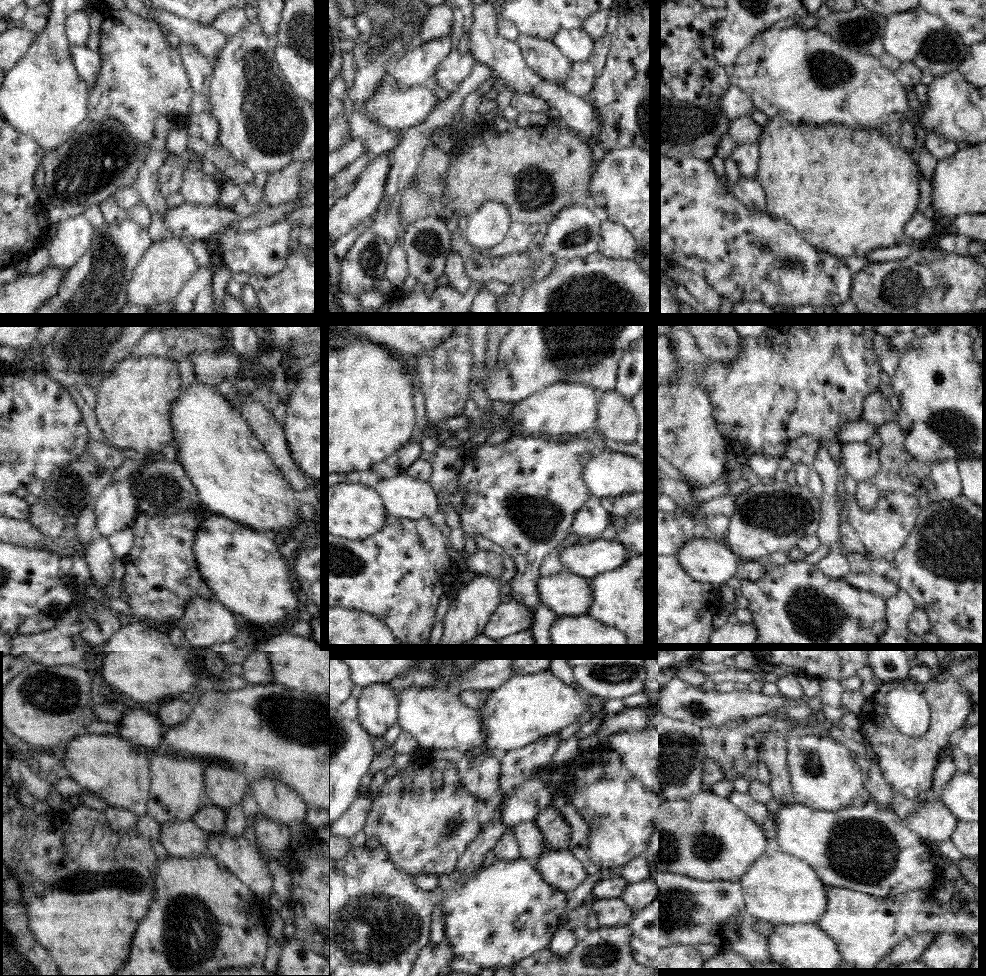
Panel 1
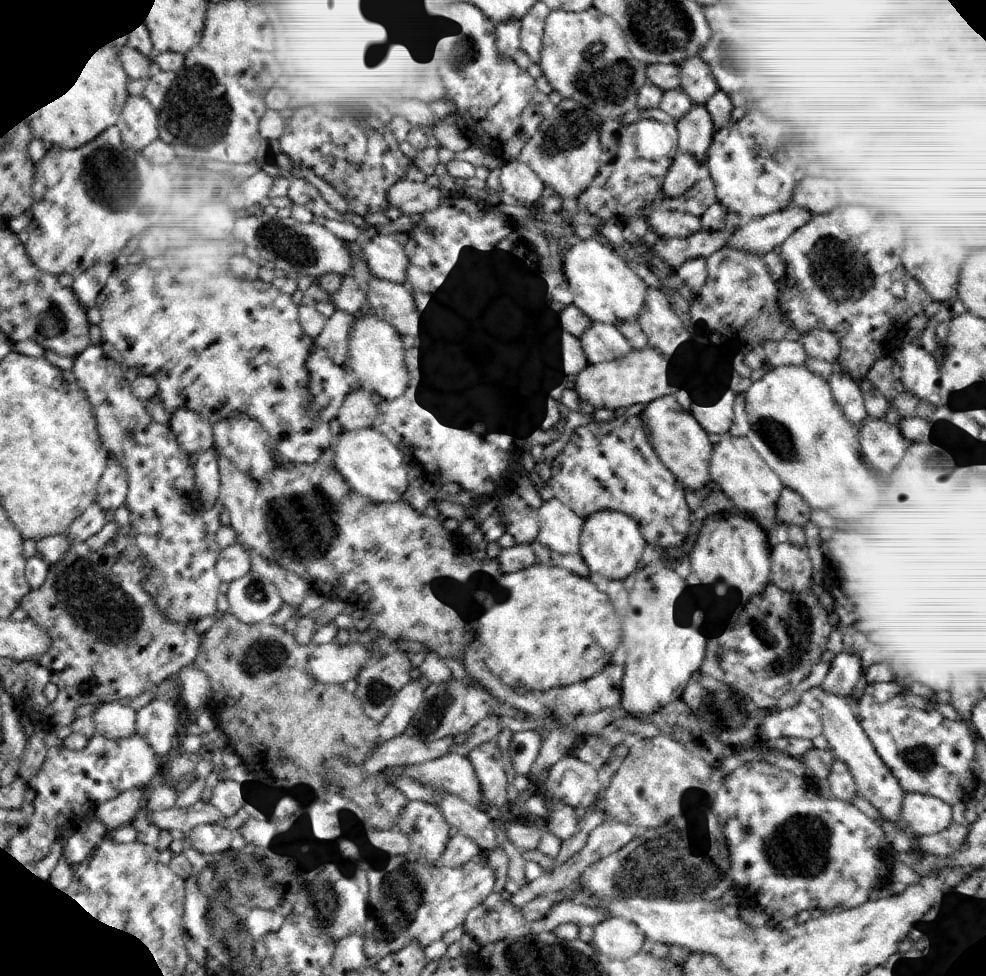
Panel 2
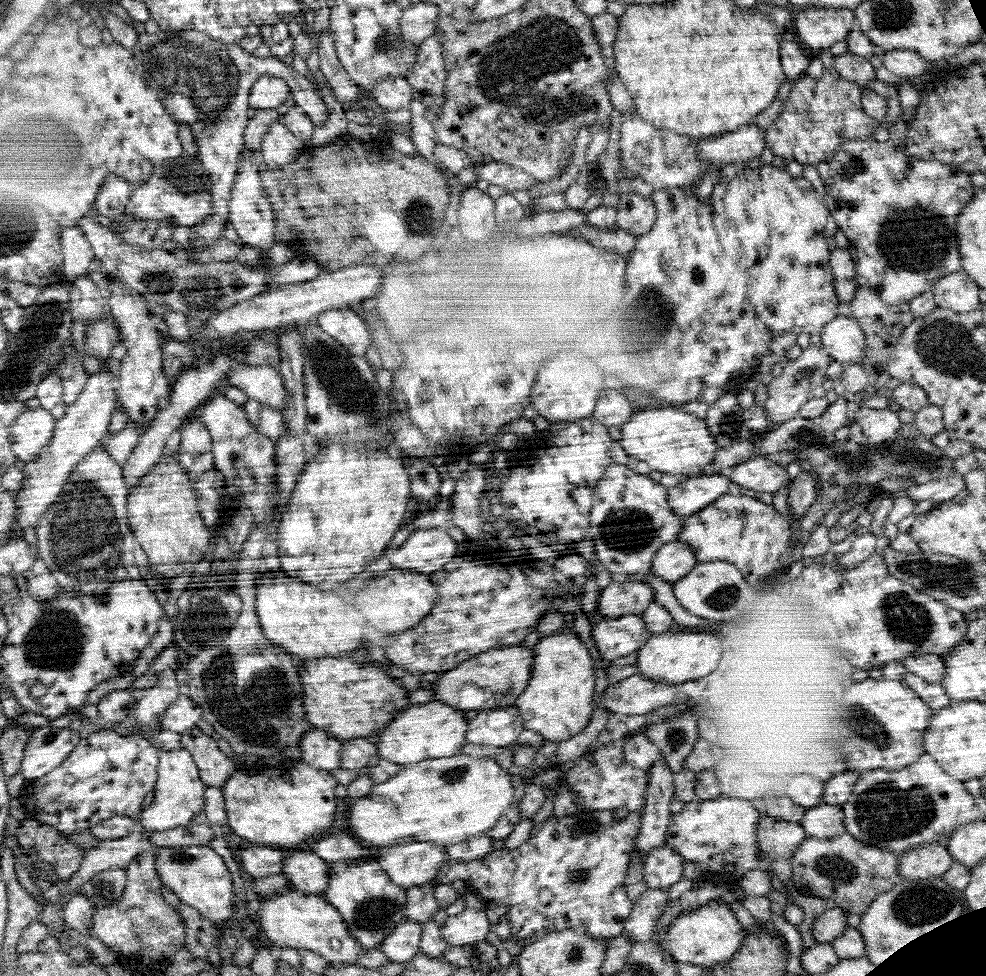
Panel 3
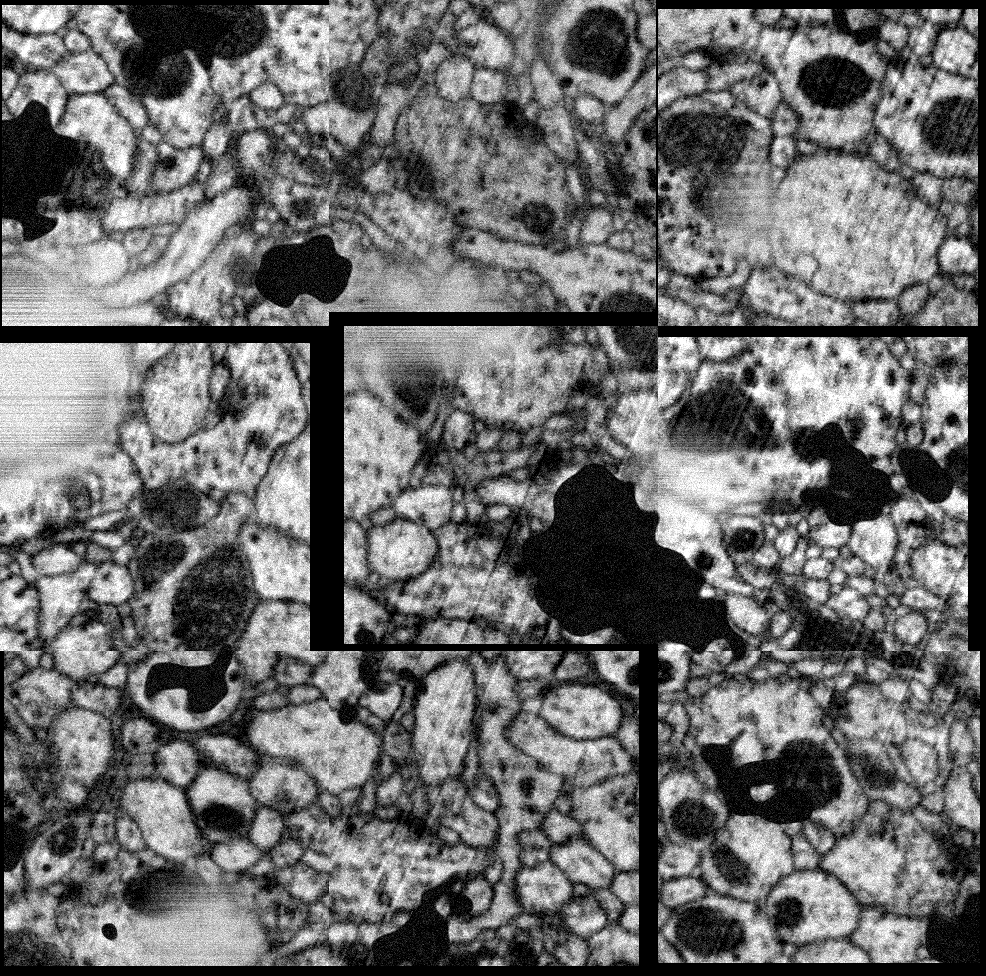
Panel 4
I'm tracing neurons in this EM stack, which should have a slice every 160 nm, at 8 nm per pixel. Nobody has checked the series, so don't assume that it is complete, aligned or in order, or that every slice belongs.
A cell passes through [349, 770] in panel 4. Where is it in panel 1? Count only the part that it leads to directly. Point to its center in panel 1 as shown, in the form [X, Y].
[316, 745]

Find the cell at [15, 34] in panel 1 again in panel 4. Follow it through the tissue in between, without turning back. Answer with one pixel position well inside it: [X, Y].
[82, 72]

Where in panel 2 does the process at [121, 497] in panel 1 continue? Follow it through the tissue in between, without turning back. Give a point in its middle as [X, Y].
[798, 720]

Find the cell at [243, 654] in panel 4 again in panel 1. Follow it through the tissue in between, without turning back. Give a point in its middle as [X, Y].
[207, 622]

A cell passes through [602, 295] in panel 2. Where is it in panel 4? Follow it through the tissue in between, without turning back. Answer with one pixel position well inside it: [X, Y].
[580, 711]

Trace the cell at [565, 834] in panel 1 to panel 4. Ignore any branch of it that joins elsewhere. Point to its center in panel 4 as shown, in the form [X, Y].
[584, 863]

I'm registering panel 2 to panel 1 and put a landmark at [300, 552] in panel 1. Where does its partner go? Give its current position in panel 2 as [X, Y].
[674, 573]

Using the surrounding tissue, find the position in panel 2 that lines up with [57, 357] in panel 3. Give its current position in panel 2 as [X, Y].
[538, 931]

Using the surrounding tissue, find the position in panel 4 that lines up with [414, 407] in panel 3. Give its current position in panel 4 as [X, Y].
[459, 369]

